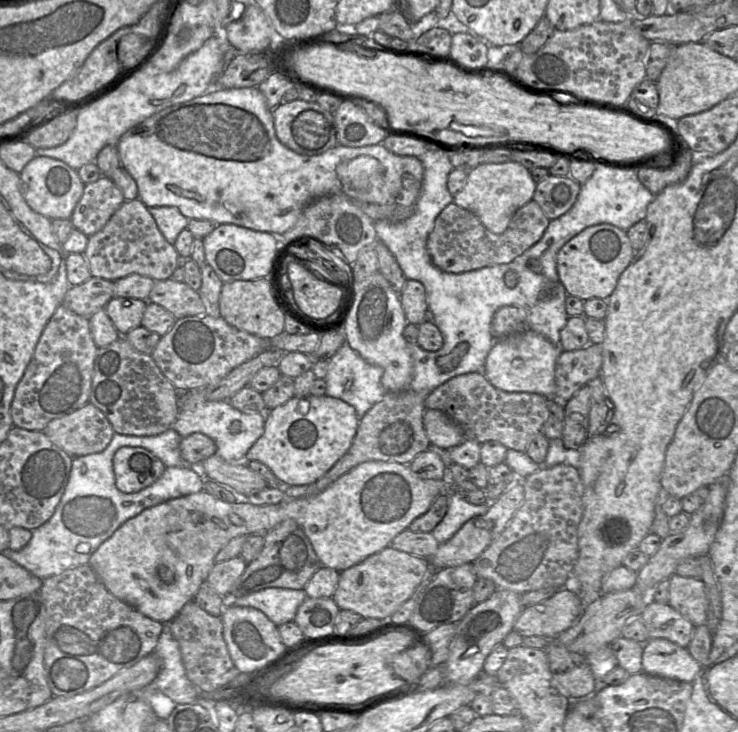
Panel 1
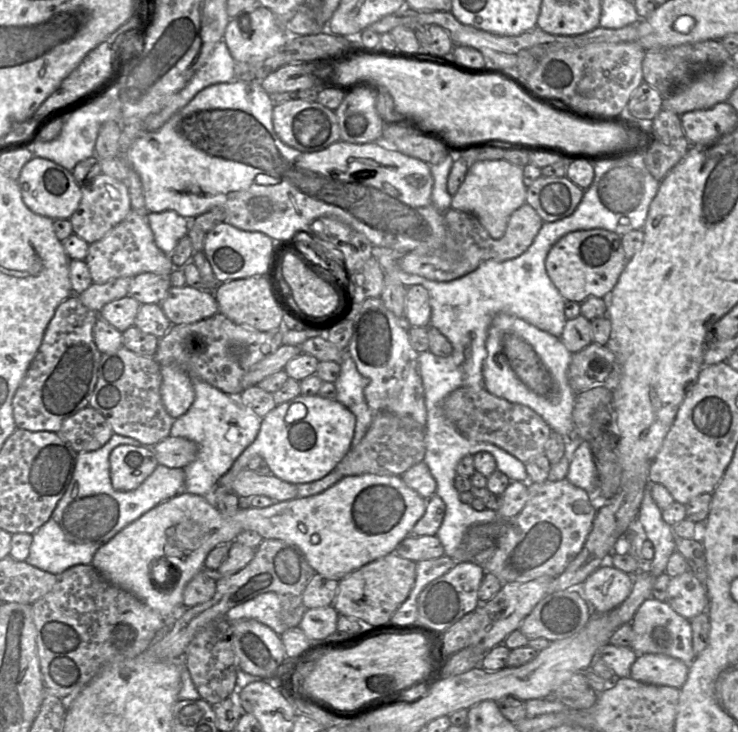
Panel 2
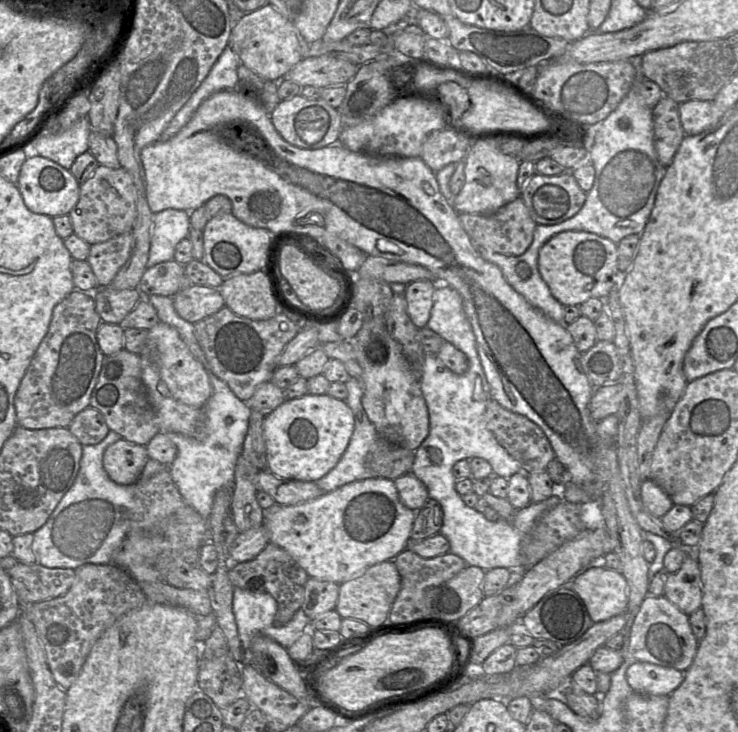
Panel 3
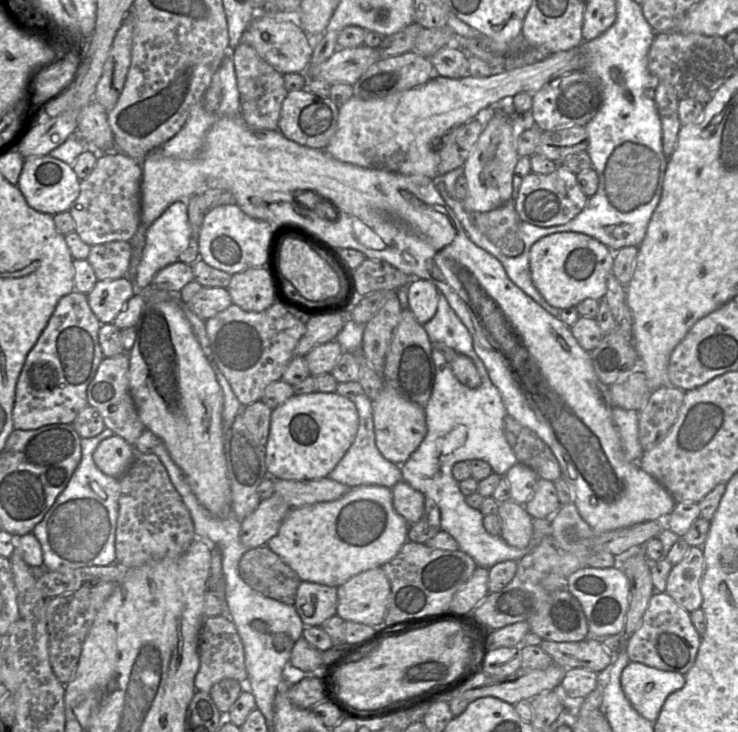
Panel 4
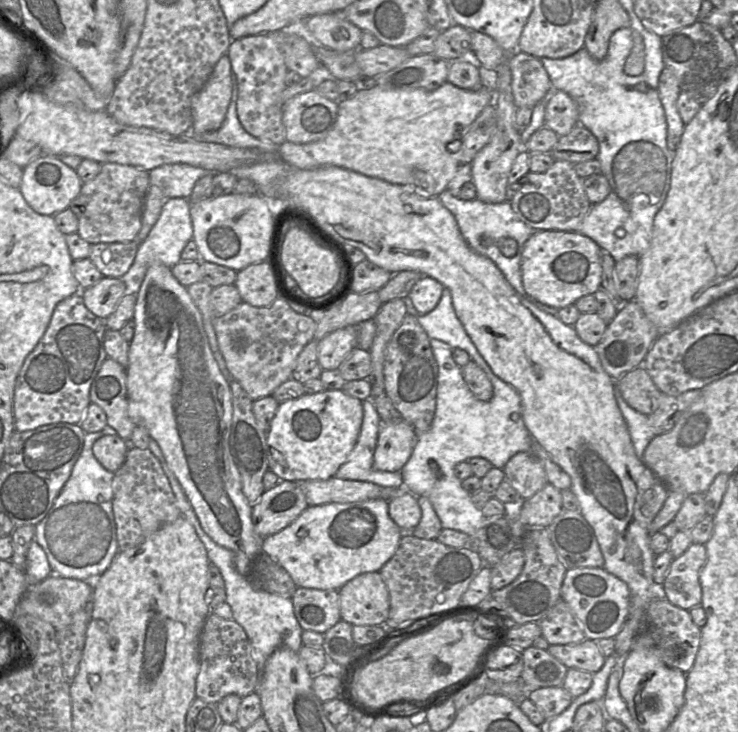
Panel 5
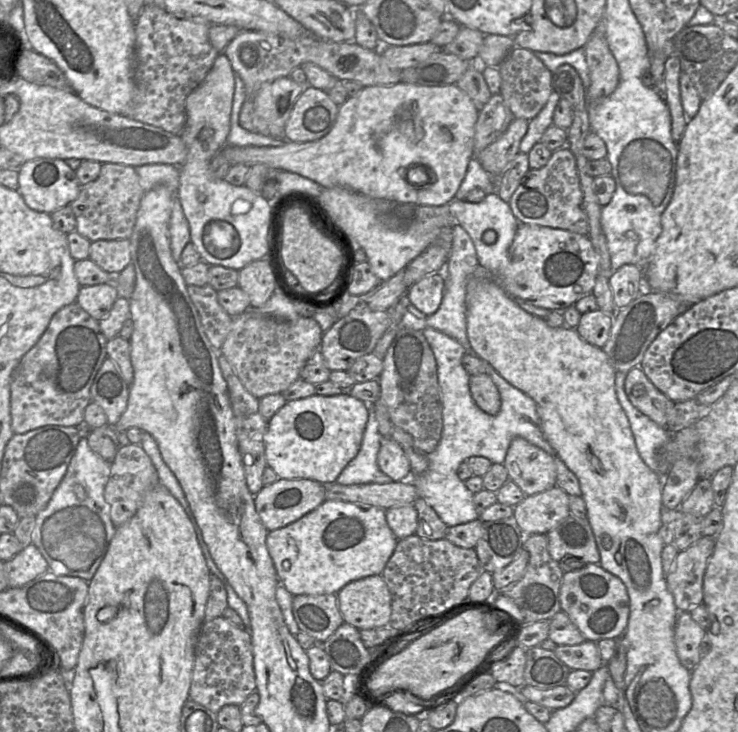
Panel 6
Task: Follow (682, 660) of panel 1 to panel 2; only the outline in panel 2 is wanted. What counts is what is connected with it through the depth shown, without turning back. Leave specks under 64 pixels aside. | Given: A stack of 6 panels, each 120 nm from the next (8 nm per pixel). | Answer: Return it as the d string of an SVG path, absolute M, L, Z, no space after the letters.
M639 654L630 671L633 680L680 689L688 675L689 665L663 654Z

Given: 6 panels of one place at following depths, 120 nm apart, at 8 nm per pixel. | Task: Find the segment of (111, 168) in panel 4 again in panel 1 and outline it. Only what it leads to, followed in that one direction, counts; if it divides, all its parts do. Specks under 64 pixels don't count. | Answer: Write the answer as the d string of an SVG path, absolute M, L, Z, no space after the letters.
M102 175L97 181L84 185L70 221L74 229L92 236L107 224L124 202L122 191L109 177Z

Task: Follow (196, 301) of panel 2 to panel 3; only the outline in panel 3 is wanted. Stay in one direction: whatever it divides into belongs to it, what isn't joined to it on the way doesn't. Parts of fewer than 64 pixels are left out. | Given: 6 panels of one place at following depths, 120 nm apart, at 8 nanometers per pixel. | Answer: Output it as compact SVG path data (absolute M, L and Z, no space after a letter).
M199 285L178 291L172 299L178 316L192 324L215 314L225 306L217 288Z

